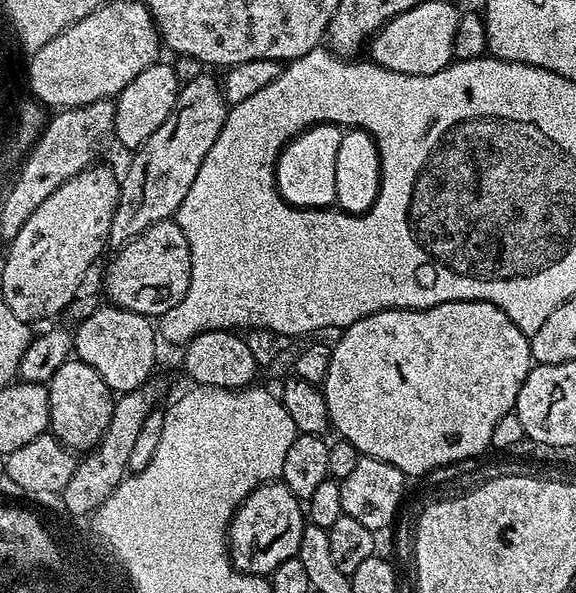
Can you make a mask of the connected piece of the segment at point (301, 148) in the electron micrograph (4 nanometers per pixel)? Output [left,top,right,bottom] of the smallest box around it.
[274,124,342,208]

